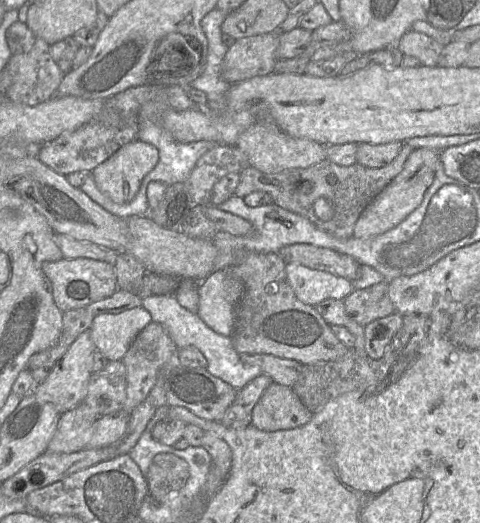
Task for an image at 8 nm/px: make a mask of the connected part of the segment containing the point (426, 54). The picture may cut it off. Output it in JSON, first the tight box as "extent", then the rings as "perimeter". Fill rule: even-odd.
{"extent":[396,30,444,67],"perimeter":[[[413,30],[406,32],[396,43],[404,56],[412,56],[419,60],[420,65],[436,67],[438,58],[444,48],[433,38]]]}

